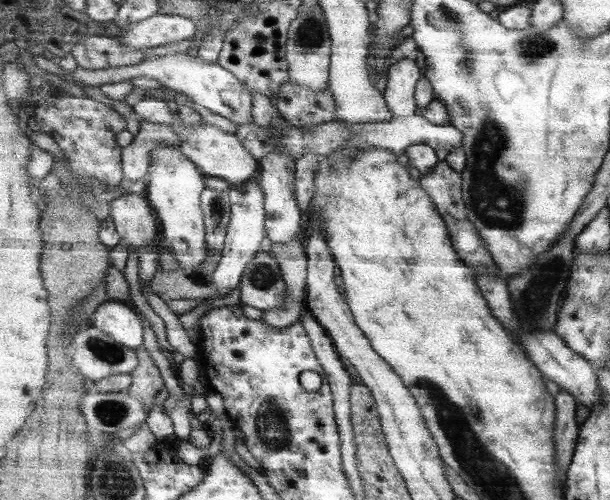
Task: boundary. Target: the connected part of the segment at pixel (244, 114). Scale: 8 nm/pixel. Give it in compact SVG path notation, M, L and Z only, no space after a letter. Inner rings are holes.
M179 51L165 56L145 58L141 64L120 68L102 69L89 71L80 67L74 70L75 80L70 80L71 84L82 86L101 86L103 84L113 84L113 82L125 82L141 76L160 82L163 87L185 94L189 101L193 101L211 112L221 115L229 120L233 120L235 125L242 125L254 122L253 118L253 96L251 91L237 79L229 70L223 68L221 64L213 64L203 60L197 54L189 54L187 51Z

